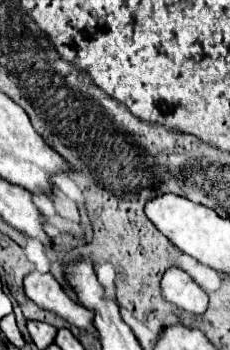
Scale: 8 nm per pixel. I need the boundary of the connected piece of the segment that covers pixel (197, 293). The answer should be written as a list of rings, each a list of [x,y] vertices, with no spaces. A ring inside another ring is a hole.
[[[169,267],[163,273],[161,293],[167,303],[173,303],[175,307],[193,315],[203,315],[209,305],[207,293],[193,281],[191,275],[177,267]]]

